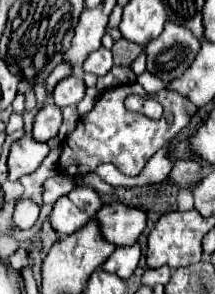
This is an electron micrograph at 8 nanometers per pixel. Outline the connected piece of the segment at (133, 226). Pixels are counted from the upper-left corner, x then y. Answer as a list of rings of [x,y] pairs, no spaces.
[[[105,204],[97,212],[103,238],[115,246],[131,246],[147,226],[147,214],[125,204]]]

